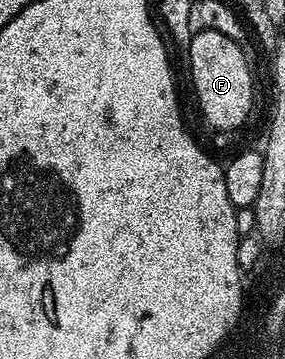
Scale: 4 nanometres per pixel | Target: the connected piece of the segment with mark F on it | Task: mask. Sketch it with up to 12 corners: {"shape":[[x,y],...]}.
{"shape":[[192,34],[185,54],[204,120],[237,129],[255,102],[248,51]]}

